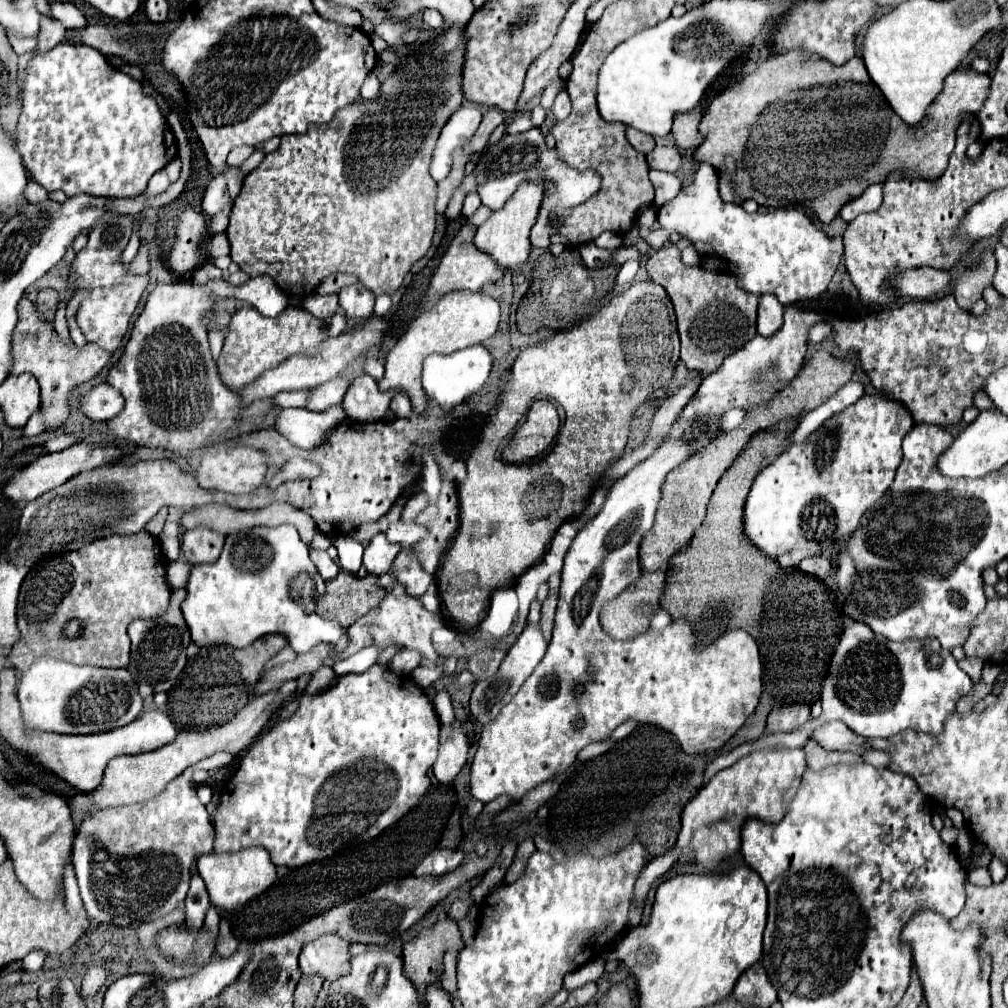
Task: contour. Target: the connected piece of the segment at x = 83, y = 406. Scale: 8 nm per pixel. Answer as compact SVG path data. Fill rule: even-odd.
M98 384L92 390L88 390L80 398L80 410L90 418L90 420L110 420L118 412L122 412L124 400L122 394L110 384Z

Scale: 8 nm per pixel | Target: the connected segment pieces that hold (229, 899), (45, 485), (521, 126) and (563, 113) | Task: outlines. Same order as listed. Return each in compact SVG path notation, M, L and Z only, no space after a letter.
M246 848L232 854L216 854L216 852L202 854L196 866L198 866L198 874L206 882L210 902L224 912L238 910L248 900L262 894L276 880L276 866L272 864L270 854L264 848Z
M74 444L70 448L64 448L60 452L54 452L54 454L44 454L40 458L36 458L32 464L28 464L26 468L18 470L12 474L12 478L6 482L4 486L4 494L12 500L24 500L24 502L30 502L38 496L42 496L44 492L64 484L66 480L70 480L72 476L80 474L80 472L86 472L86 470L94 470L94 468L100 468L100 466L106 466L110 464L112 460L116 460L120 456L120 450L114 448L114 446L90 446L90 444Z
M524 112L522 116L516 116L510 126L508 126L508 134L520 134L520 132L526 132L528 128L532 128L532 122L530 122L530 112Z
M566 90L558 92L556 102L554 102L554 120L553 124L563 121L571 112L571 101Z

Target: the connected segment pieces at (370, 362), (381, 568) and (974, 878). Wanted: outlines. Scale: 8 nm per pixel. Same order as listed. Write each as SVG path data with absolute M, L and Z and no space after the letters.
M366 358L362 362L362 368L364 368L366 374L370 374L376 380L380 380L384 376L384 364L380 360L376 360L376 358Z
M376 534L370 540L370 544L364 548L362 566L368 570L368 574L374 574L374 576L386 574L386 572L390 572L392 562L400 550L402 550L400 544L388 542L384 534Z
M976 868L976 870L970 870L968 872L968 880L976 886L990 886L992 884L992 878L990 878L990 872L988 868Z

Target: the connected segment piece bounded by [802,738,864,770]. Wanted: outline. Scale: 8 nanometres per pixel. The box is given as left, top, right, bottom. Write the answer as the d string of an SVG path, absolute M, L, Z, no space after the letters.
M812 738L802 748L806 752L806 764L810 770L820 770L828 764L860 764L864 762L858 754L852 752L828 752Z

